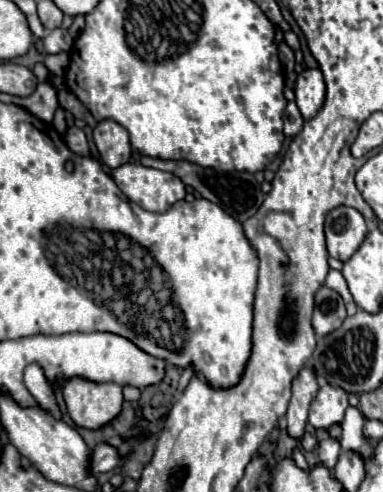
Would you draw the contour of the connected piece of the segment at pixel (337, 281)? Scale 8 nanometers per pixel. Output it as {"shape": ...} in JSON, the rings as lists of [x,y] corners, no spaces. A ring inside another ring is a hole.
{"shape":[[[329,271],[325,285],[331,287],[331,289],[335,289],[343,297],[343,301],[347,305],[347,315],[355,315],[357,313],[357,305],[355,305],[353,297],[351,297],[351,293],[347,289],[347,283],[345,283],[345,279],[343,279],[343,275],[339,271]]]}

